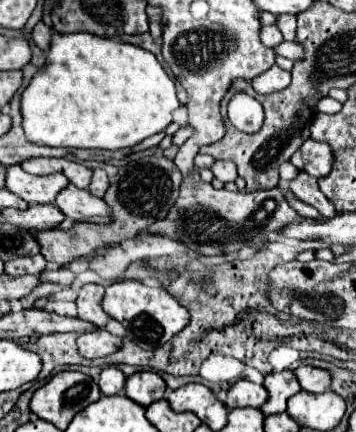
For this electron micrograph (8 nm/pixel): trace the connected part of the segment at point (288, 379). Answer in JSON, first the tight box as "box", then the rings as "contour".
{"box":[260,370,300,416],"contour":[[[292,370],[266,374],[264,376],[264,388],[268,390],[268,400],[264,402],[264,406],[260,406],[264,416],[286,412],[288,398],[294,396],[296,392],[300,392],[300,384],[296,382],[296,376]]]}

